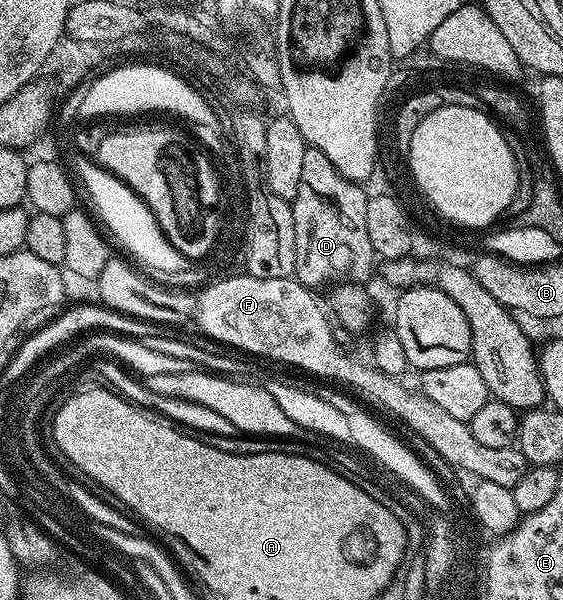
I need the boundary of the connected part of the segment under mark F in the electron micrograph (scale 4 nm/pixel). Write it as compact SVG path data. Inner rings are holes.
M241 274L234 278L219 278L203 287L197 295L197 321L204 335L211 340L244 355L256 354L259 358L272 358L275 362L284 362L287 366L296 366L307 374L316 374L319 378L332 378L335 382L344 382L355 390L360 390L371 402L376 402L383 410L388 410L395 418L400 418L415 434L420 434L445 461L480 482L501 484L501 488L512 488L527 475L529 463L515 446L509 448L485 448L485 444L477 444L477 436L473 436L470 425L449 416L438 404L433 404L418 389L410 390L402 386L398 377L391 377L366 362L358 362L346 354L344 347L335 338L335 330L331 326L332 319L328 311L315 299L316 291L303 286L294 277L290 278L255 278L252 274Z

